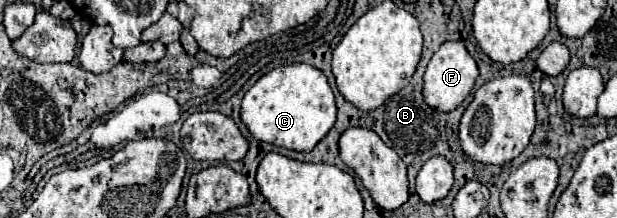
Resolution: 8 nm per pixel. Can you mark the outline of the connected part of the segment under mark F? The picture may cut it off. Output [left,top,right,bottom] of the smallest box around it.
[424,42,478,112]

